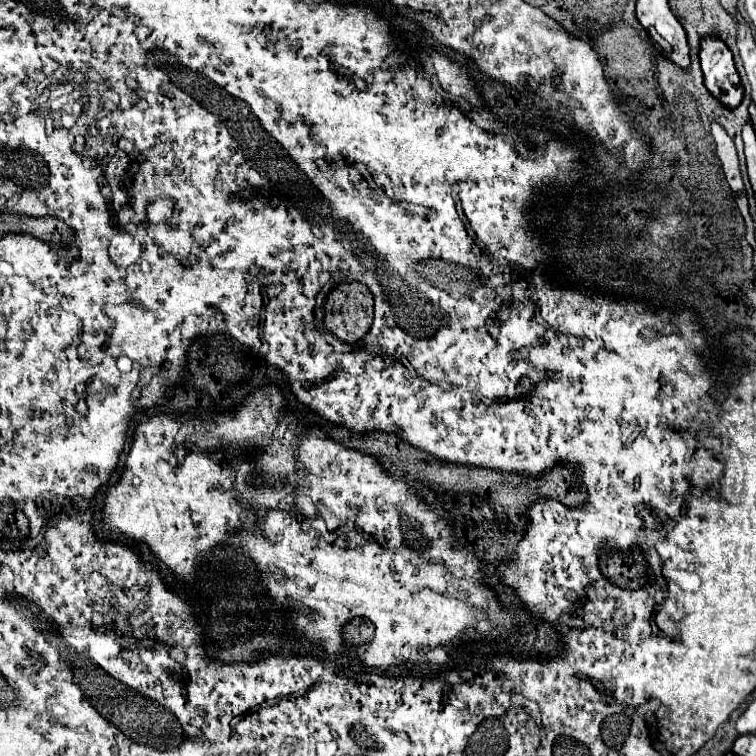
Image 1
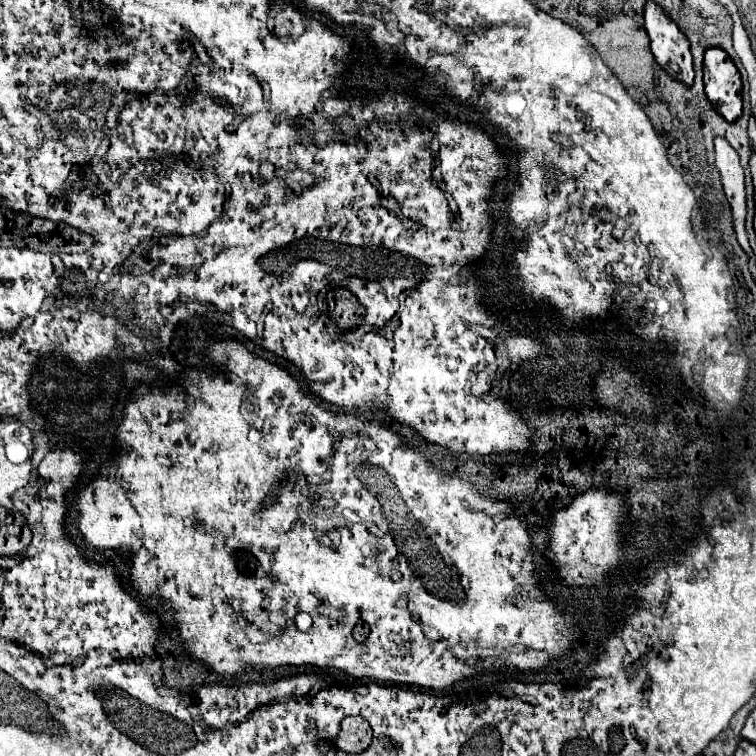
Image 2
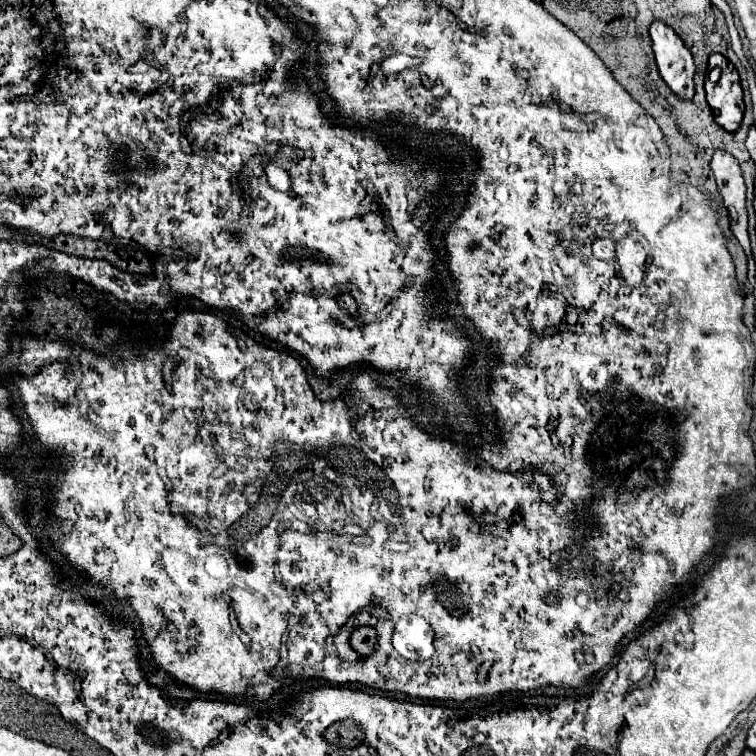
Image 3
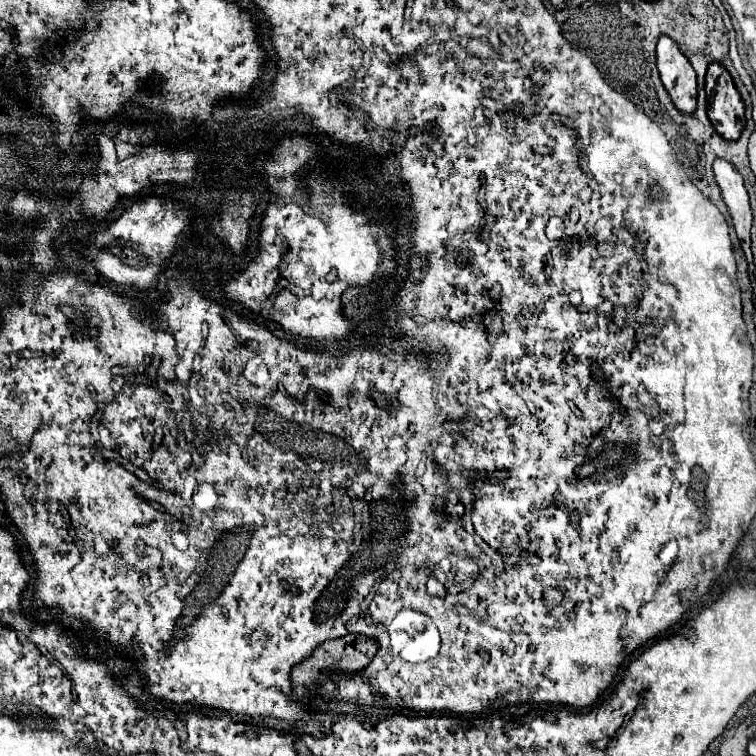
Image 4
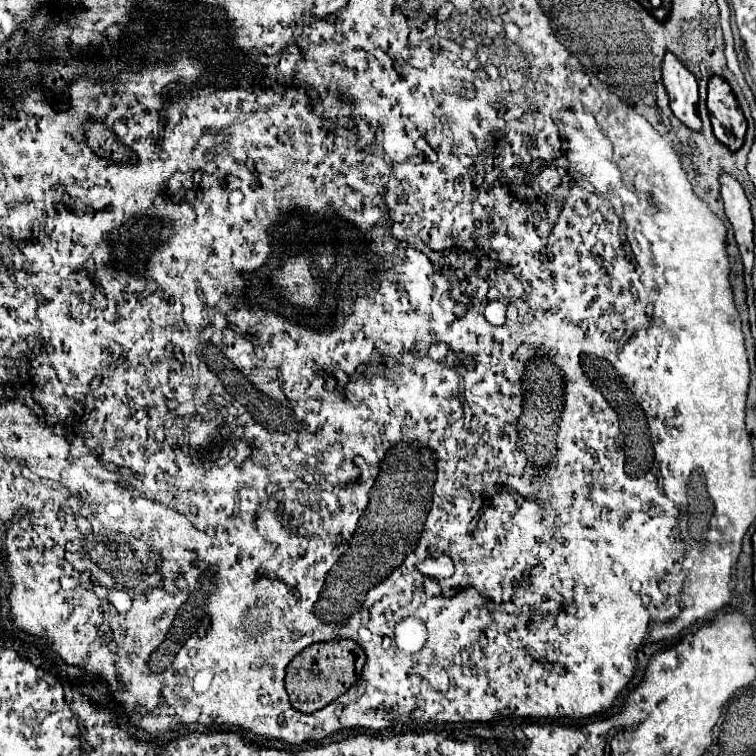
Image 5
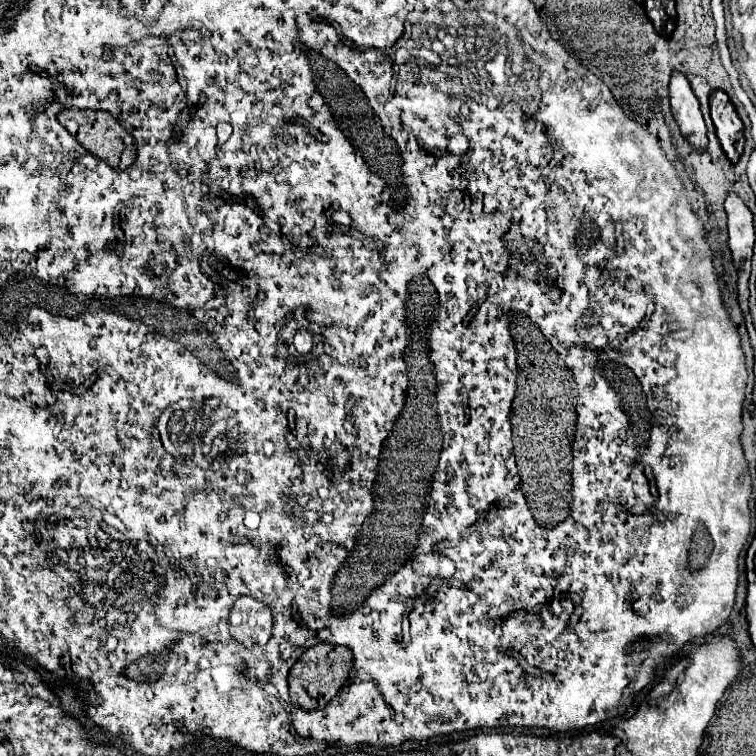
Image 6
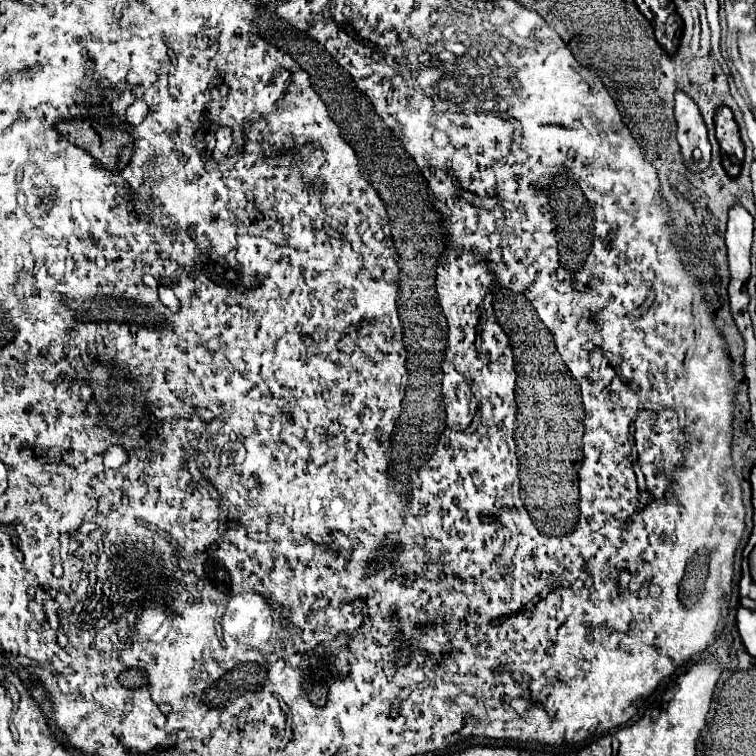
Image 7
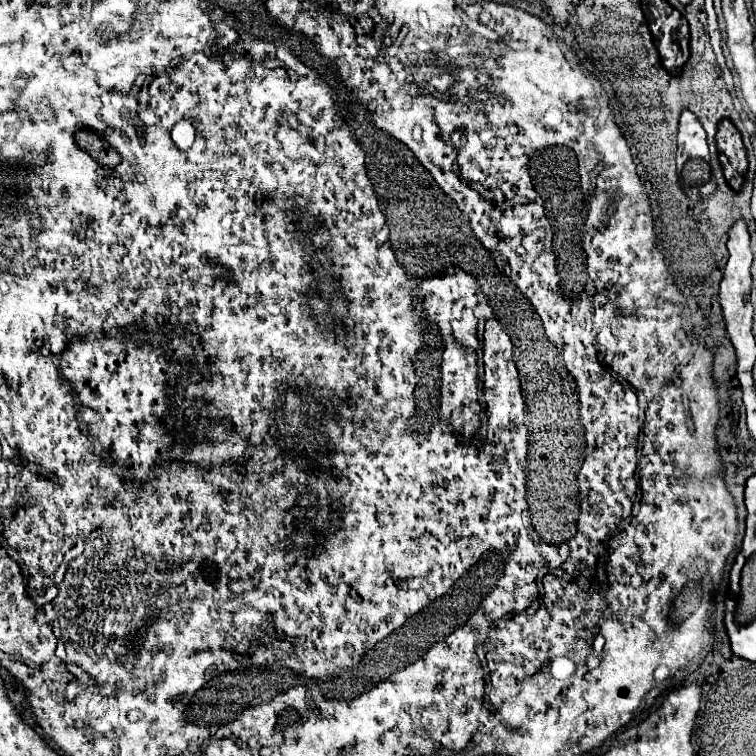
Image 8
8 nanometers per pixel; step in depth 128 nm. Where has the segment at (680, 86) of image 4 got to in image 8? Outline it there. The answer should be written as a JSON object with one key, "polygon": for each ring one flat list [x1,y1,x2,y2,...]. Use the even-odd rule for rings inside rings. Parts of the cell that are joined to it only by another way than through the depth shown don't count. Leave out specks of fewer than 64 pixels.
{"polygon":[[682,110,680,130,678,130,678,156,676,156,678,170,682,170,688,158,702,158,708,162,710,154,708,154,708,144,706,144,706,132,700,120,690,110]]}

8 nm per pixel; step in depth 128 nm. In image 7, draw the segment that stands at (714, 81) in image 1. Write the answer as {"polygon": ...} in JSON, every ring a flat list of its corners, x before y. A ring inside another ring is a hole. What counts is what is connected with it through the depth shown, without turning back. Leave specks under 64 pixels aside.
{"polygon":[[720,106,716,110,714,124,716,124,716,138,720,144,720,152,722,152,722,164,726,172,732,178,736,178,740,174,742,160,744,160,744,144,740,140,738,124,734,122,732,110,728,106]]}

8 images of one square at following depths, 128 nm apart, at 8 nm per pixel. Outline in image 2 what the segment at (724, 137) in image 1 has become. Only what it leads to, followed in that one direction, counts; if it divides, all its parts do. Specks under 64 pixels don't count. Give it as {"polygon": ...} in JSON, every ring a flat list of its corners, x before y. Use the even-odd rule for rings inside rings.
{"polygon":[[720,136,714,138,714,146,716,146,716,168,720,170,724,192,726,192,730,206,732,206,734,230,736,230,738,242,748,244,748,236,744,230,746,194,744,194,744,172,740,166,740,158,738,158,736,150,730,146,730,142]]}

